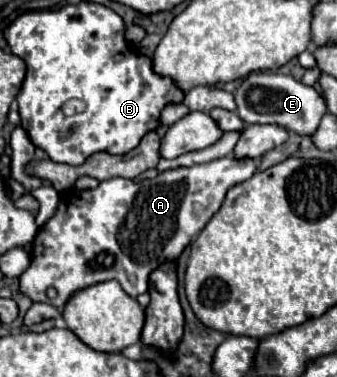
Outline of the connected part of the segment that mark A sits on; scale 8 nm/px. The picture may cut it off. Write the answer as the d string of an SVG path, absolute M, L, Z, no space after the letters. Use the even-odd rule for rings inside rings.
M225 155L205 165L163 171L155 179L145 179L141 183L133 183L131 179L123 179L123 177L113 177L101 181L99 187L89 191L77 191L77 189L63 191L57 213L39 229L33 241L31 265L21 275L21 291L27 297L31 297L31 301L49 303L59 309L67 303L67 299L75 291L109 279L119 281L123 291L131 297L145 293L149 283L149 271L153 271L153 267L159 267L167 259L175 261L183 253L183 249L191 243L191 239L219 211L225 193L237 183L243 183L251 175L255 175L257 165L259 159L237 159ZM47 287L57 289L55 299L47 299Z

